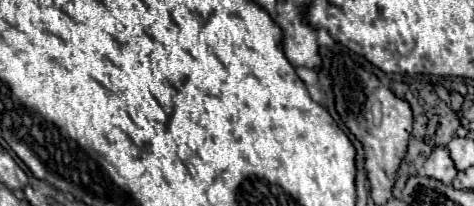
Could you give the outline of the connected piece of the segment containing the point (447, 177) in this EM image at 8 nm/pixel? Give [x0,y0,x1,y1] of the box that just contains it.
[424,147,458,183]

